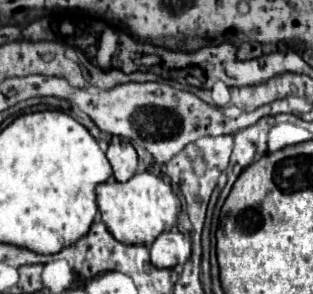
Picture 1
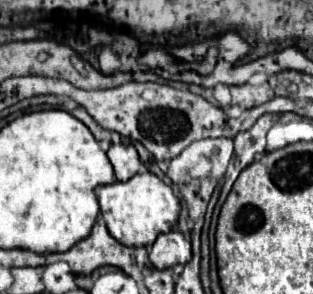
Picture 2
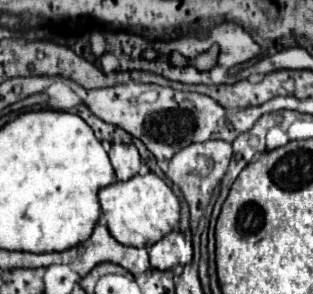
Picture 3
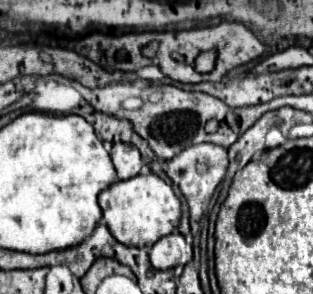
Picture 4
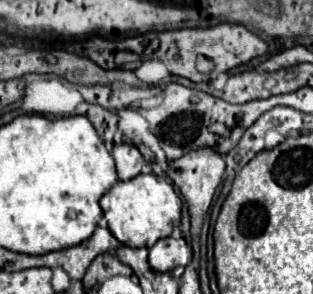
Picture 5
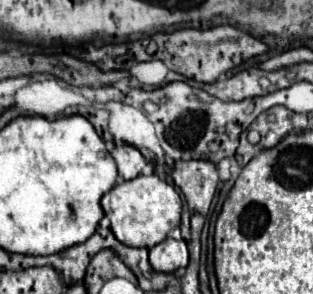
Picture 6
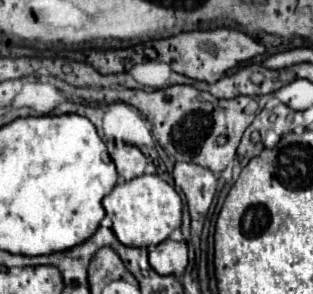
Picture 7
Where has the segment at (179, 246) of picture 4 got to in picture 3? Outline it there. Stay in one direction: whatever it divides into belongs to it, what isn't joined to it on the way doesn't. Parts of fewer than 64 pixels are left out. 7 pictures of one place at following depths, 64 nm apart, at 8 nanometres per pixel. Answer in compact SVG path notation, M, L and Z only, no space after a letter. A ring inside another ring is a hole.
M178 230L166 234L150 248L150 264L156 270L170 270L176 264L188 264L192 260L192 243Z

